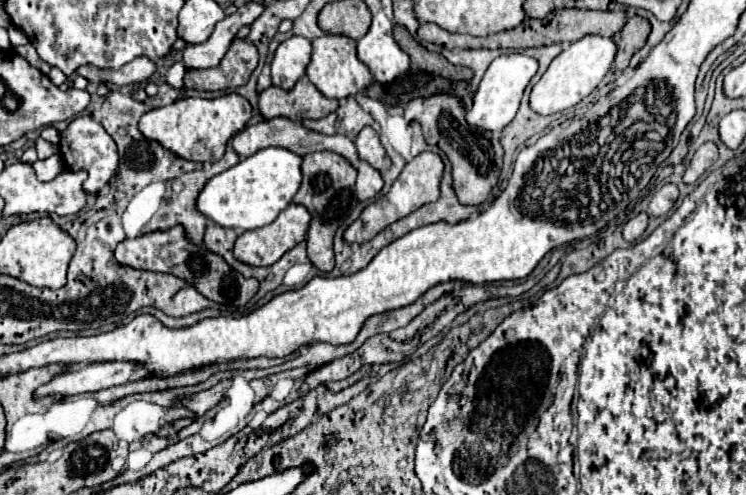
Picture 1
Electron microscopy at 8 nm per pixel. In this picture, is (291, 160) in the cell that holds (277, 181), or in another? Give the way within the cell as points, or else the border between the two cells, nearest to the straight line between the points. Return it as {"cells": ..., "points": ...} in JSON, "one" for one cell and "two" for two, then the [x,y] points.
{"cells":"one","points":[[281,168]]}

